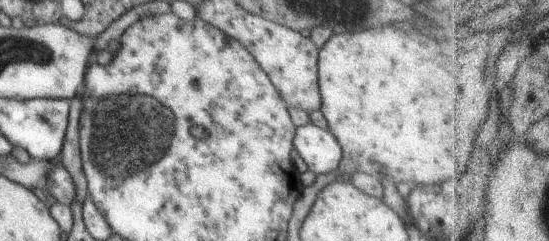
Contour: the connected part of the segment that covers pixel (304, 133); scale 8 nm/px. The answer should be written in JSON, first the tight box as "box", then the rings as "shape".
{"box":[295,122,342,176],"shape":[[[311,122],[297,128],[295,150],[301,154],[307,170],[317,176],[337,171],[342,161],[341,145],[333,133]]]}

